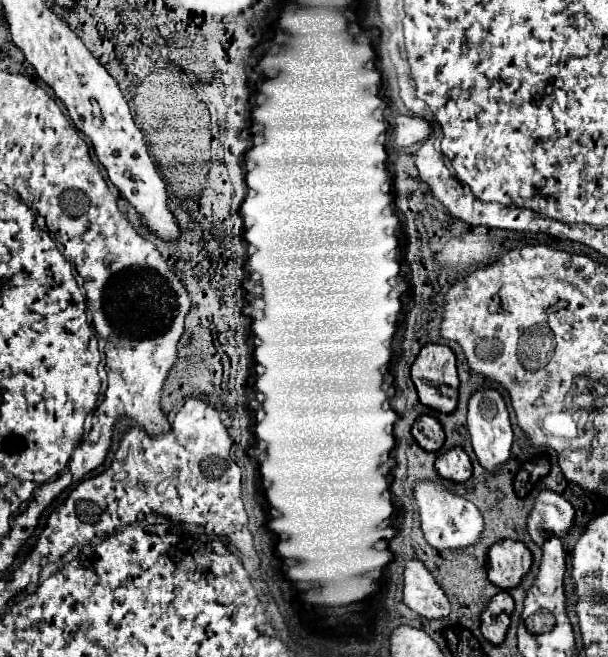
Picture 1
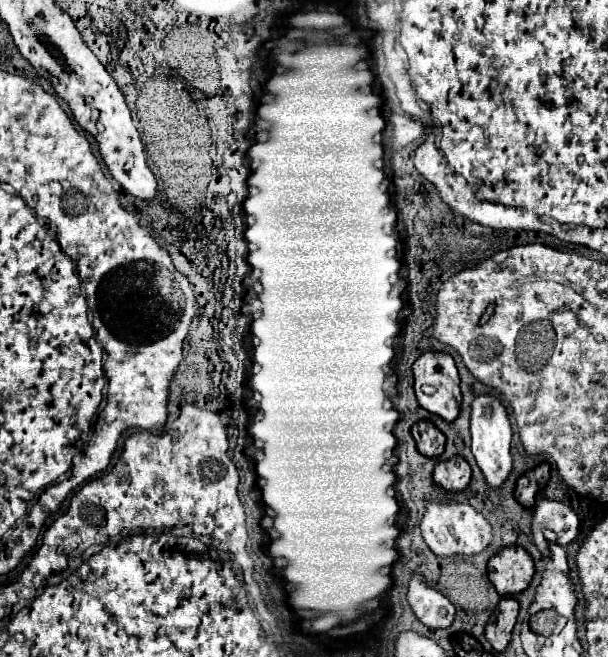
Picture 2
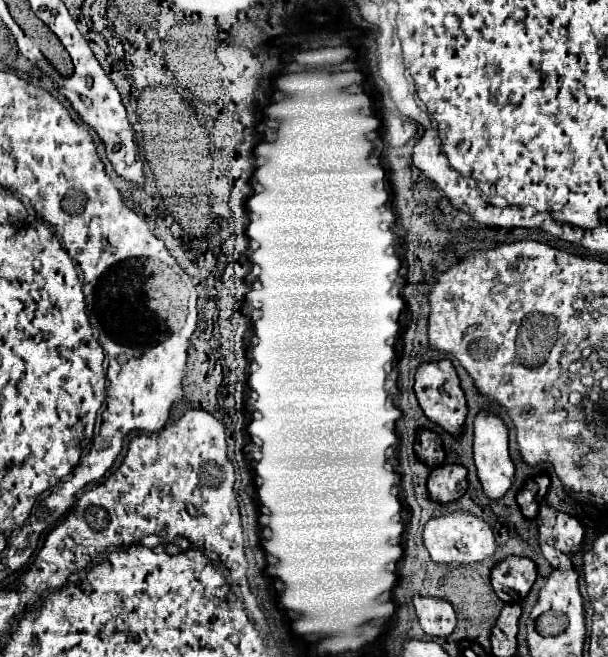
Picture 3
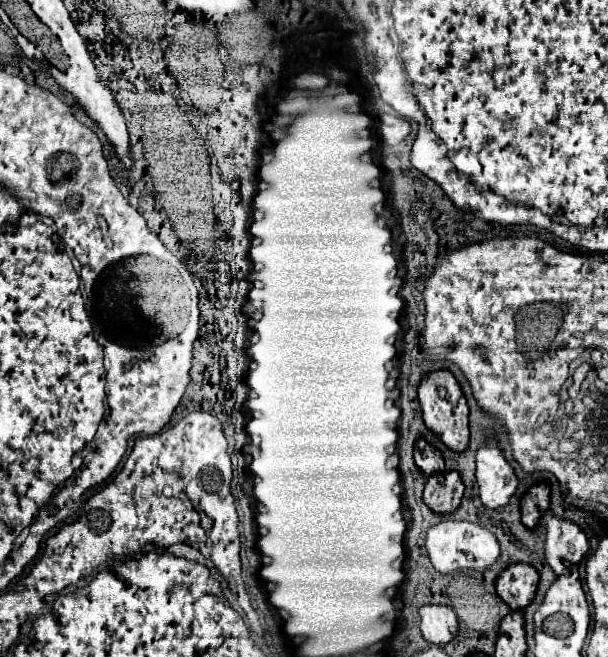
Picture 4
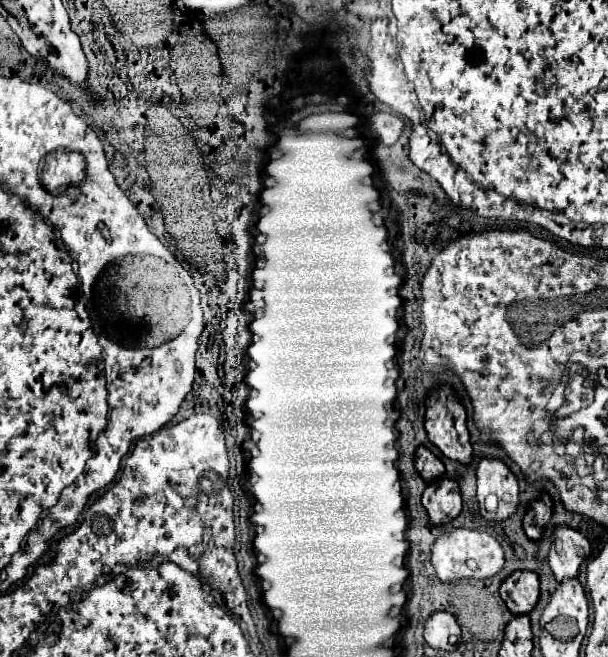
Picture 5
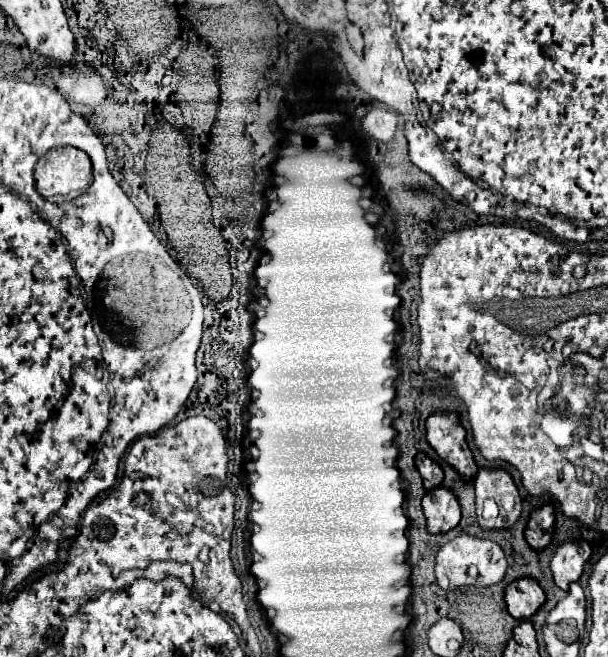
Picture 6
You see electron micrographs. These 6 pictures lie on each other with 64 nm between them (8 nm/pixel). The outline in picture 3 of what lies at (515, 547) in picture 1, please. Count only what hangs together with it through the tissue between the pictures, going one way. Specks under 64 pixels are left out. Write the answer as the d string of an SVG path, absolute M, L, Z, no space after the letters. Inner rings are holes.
M506 556L492 568L492 586L500 600L520 604L536 580L536 564L526 556Z

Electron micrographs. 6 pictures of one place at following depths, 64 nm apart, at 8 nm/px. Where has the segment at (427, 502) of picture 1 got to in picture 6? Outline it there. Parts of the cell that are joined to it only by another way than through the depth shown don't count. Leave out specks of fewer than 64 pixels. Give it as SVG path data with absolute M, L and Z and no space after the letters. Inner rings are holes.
M460 534L442 544L436 552L436 580L442 590L456 590L460 586L488 586L502 580L506 572L506 556L500 544L490 538Z

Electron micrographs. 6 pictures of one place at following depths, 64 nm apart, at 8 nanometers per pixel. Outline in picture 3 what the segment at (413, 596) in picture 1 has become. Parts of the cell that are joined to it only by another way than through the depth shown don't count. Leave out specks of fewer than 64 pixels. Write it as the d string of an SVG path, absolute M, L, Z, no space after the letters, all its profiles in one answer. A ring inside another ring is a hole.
M412 596L416 616L420 620L420 626L430 636L450 636L452 628L456 626L456 612L450 602L440 600L436 596Z

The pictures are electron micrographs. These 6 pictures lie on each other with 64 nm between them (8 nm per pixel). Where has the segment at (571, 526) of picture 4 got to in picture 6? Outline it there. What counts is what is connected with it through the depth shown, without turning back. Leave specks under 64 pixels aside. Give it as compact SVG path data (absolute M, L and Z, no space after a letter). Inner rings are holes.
M586 540L562 542L550 562L550 570L554 574L556 586L560 586L566 592L568 584L576 582L582 576L588 558L590 558L590 544Z

